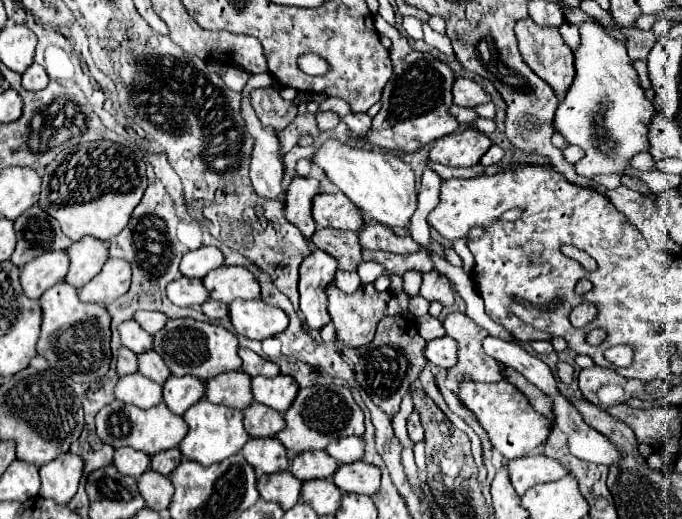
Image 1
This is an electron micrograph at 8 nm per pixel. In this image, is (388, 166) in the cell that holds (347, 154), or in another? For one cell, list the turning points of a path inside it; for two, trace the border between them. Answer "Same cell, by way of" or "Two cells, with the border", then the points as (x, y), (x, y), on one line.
Same cell, by way of (380, 165)

